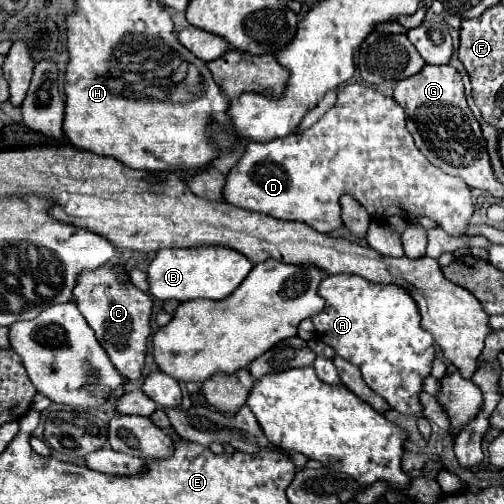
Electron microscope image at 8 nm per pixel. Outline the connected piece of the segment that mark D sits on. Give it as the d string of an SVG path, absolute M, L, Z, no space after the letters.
M365 82L345 84L337 92L335 106L309 130L267 144L249 144L243 158L229 170L225 184L229 204L279 220L305 222L325 234L341 228L339 198L343 194L351 194L373 220L399 216L405 222L401 242L407 258L425 256L427 230L419 218L428 217L447 234L461 236L475 212L471 188L433 166L405 128L403 108Z

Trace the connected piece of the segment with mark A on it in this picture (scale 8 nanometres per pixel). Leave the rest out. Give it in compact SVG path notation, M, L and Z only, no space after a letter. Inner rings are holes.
M333 274L325 276L319 284L321 298L325 300L325 308L311 316L317 336L329 344L335 354L345 358L347 362L359 366L365 384L397 412L401 414L421 414L423 406L419 402L419 392L423 390L423 378L431 372L431 360L435 358L435 342L433 336L421 330L421 316L411 294L395 284L373 284L355 274Z

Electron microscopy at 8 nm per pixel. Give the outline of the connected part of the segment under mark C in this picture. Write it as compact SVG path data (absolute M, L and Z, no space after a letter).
M109 262L97 270L83 272L77 280L73 294L77 298L77 308L81 310L89 326L95 330L95 336L109 354L111 362L123 376L127 376L129 380L137 380L145 364L149 340L153 334L149 326L153 302L145 292L137 290L135 286L123 284L123 278L113 274L111 266L113 264Z

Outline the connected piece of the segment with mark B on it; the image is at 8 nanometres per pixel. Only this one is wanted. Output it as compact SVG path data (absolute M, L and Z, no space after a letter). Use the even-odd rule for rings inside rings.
M199 246L199 248L165 248L159 250L147 268L149 294L157 300L187 302L195 298L223 300L227 298L251 272L253 264L235 250L225 246Z

